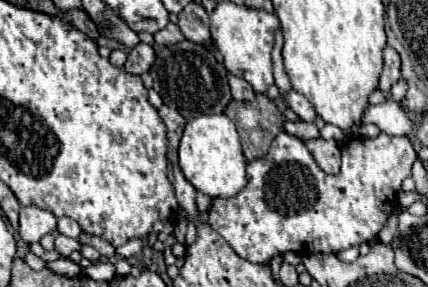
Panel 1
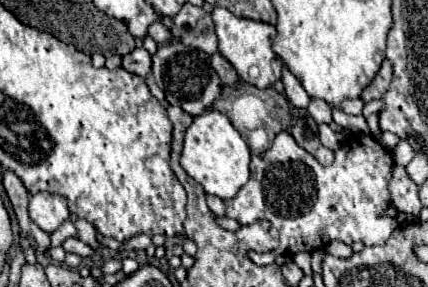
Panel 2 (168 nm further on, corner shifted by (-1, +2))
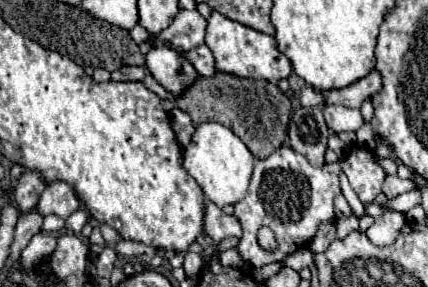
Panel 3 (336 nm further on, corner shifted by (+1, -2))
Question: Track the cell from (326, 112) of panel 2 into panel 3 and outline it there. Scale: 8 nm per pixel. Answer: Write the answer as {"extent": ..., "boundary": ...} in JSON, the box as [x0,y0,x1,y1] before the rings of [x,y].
{"extent":[323,105,363,133],"boundary":[[[325,105],[323,107],[323,115],[325,115],[327,125],[335,133],[357,131],[363,125],[363,117],[361,117],[361,111],[359,109],[341,107],[341,105]]]}

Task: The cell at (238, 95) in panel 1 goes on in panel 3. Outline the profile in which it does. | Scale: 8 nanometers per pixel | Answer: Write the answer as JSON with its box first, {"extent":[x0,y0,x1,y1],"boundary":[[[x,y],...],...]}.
{"extent":[179,45,215,77],"boundary":[[[199,45],[195,49],[189,49],[189,51],[179,51],[181,57],[185,57],[199,75],[203,77],[209,77],[209,75],[215,75],[215,67],[213,67],[213,53],[209,51],[207,45]]]}

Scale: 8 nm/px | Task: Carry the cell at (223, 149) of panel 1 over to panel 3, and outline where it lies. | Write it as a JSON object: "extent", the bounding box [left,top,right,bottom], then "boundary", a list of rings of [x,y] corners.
{"extent":[185,123,253,207],"boundary":[[[203,123],[195,129],[191,143],[185,147],[185,169],[199,183],[205,197],[217,207],[239,203],[249,187],[253,171],[253,155],[243,141],[221,123]]]}

